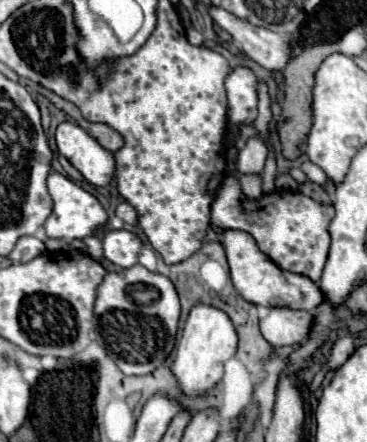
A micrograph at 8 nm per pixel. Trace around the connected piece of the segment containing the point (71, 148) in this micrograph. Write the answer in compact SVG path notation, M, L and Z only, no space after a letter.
M64 121L56 127L58 151L94 187L108 187L116 175L114 153L104 149L86 129Z

